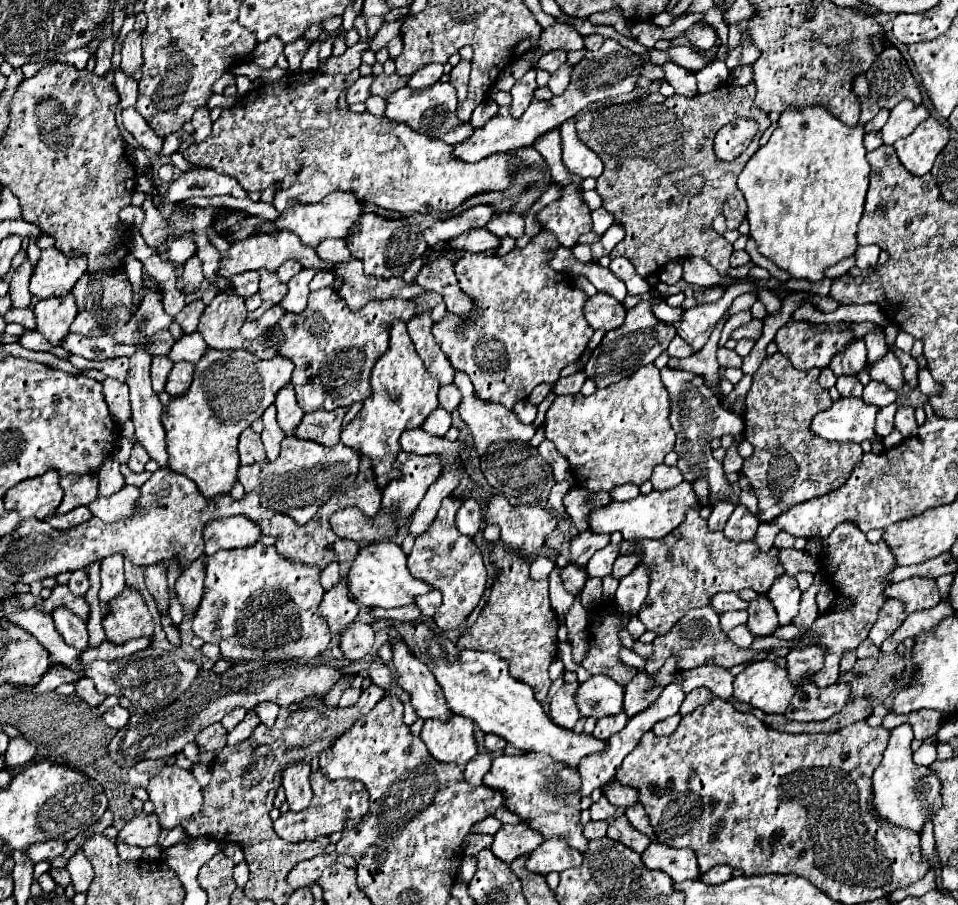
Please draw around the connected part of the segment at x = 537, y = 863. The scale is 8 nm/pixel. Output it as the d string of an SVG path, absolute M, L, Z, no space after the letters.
M557 836L539 844L539 848L535 848L535 852L529 854L525 868L535 874L549 874L581 866L581 862L583 862L581 852L571 848L563 838Z

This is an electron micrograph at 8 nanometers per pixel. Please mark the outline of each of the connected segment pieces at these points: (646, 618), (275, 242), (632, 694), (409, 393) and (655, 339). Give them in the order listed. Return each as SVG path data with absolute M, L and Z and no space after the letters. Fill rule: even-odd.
M699 502L695 508L687 508L683 524L661 540L623 542L621 546L621 554L633 550L639 552L643 556L641 564L647 564L651 570L649 594L637 618L655 634L665 634L671 630L673 624L679 622L689 610L709 606L717 592L741 592L743 588L753 588L759 594L767 594L775 578L783 574L783 566L777 556L779 548L773 546L771 552L761 552L755 540L727 540L723 532L711 532L707 528L707 522L699 516L699 510Z
M281 230L281 232L275 234L275 236L271 236L271 234L257 234L257 236L251 236L251 238L241 240L241 242L233 242L233 244L229 246L229 250L221 256L217 274L219 274L221 278L231 280L235 274L249 272L249 270L261 270L261 268L267 268L269 272L277 272L277 268L279 268L285 260L289 260L289 258L299 260L305 268L313 268L313 270L329 270L329 268L325 266L325 262L317 258L317 254L315 254L315 250L313 250L311 246L301 244L299 236L295 236L293 232Z
M669 660L659 672L649 674L649 672L639 672L629 686L625 688L625 700L623 700L623 712L631 718L643 710L647 710L647 706L651 706L659 694L663 692L663 688L667 684L671 684L675 680L675 676L679 674L679 668L675 668L675 660Z
M395 320L389 332L389 350L375 362L371 370L371 396L363 402L363 408L353 418L353 422L341 432L341 442L359 454L371 458L373 472L377 476L379 488L385 488L393 462L401 450L399 436L405 430L415 430L423 420L439 406L437 392L439 382L423 368L423 360L415 352L411 338L407 334L407 324Z
M657 298L641 302L635 308L627 310L625 324L607 332L605 338L601 340L601 344L593 350L593 354L585 366L585 374L587 374L587 378L591 378L597 384L597 388L607 388L607 386L619 382L621 378L635 374L641 366L651 364L663 350L667 350L669 342L677 336L677 332L671 324L659 322L651 314L653 302L657 302ZM631 312L635 312L635 316L631 316Z

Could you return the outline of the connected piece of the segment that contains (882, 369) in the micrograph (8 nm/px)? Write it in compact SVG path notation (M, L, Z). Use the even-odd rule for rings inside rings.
M891 350L883 356L883 360L877 360L877 364L867 362L865 368L869 370L871 380L885 382L889 388L893 388L897 394L901 394L901 390L905 386L903 368L901 368L901 362L897 360L897 356Z

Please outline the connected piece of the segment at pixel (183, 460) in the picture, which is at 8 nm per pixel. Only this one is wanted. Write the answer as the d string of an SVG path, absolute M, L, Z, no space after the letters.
M207 350L201 362L195 366L195 378L189 390L163 408L161 424L167 434L167 452L169 452L169 468L191 478L199 492L205 498L213 498L219 494L227 494L237 482L237 438L239 434L251 426L253 420L261 418L261 414L273 404L275 394L289 384L293 372L291 360L283 356L275 356L271 360L259 360L247 350Z

